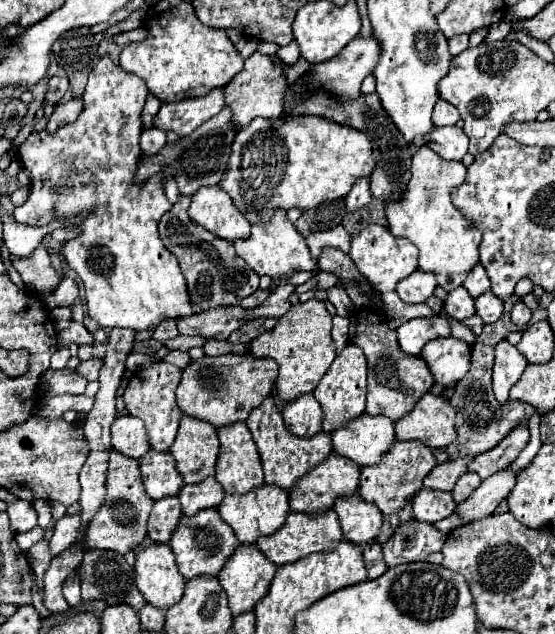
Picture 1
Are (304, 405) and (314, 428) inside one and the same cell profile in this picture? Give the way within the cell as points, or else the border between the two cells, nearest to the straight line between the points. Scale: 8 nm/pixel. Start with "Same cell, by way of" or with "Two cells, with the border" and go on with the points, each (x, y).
Same cell, by way of (315, 415)

